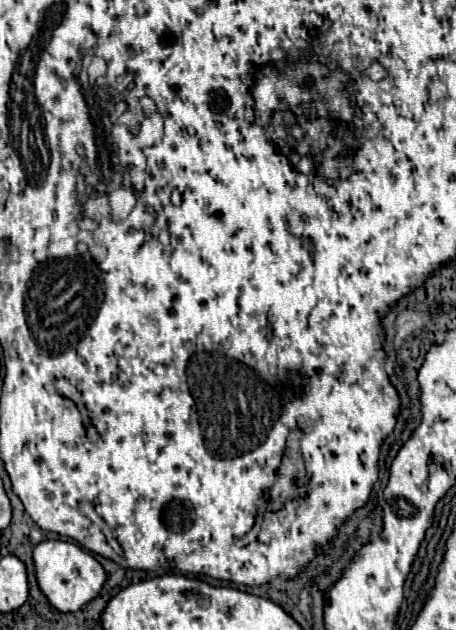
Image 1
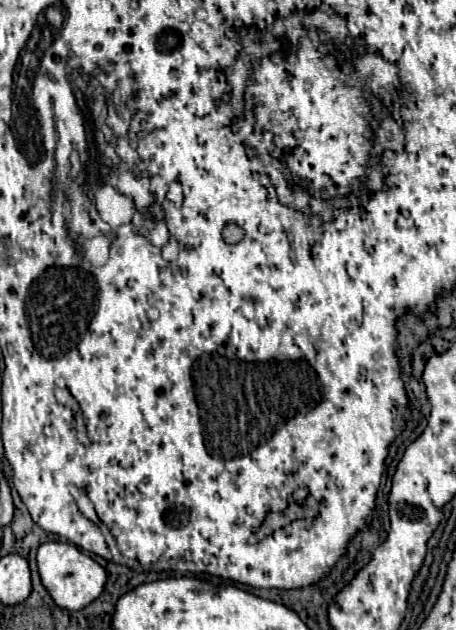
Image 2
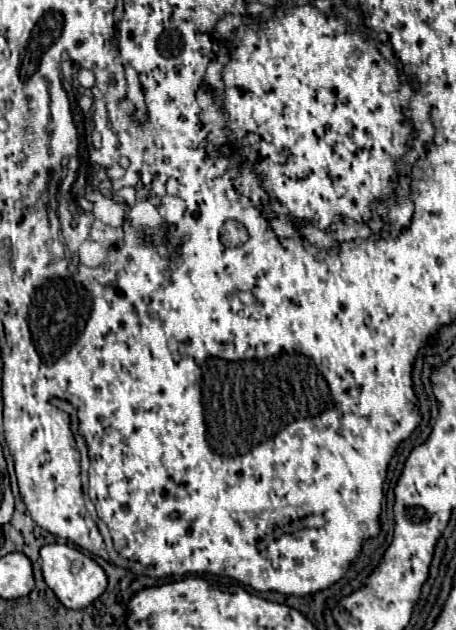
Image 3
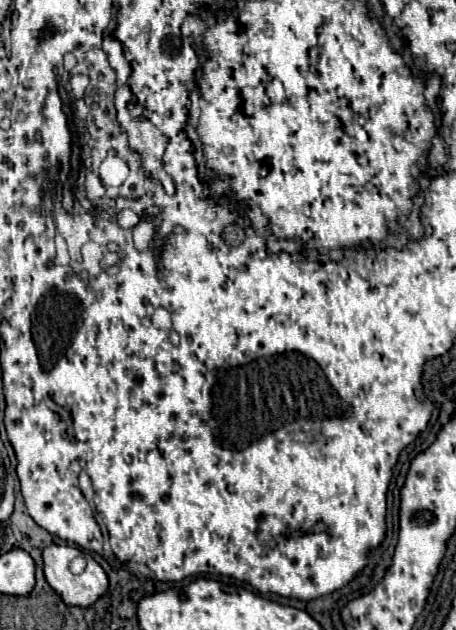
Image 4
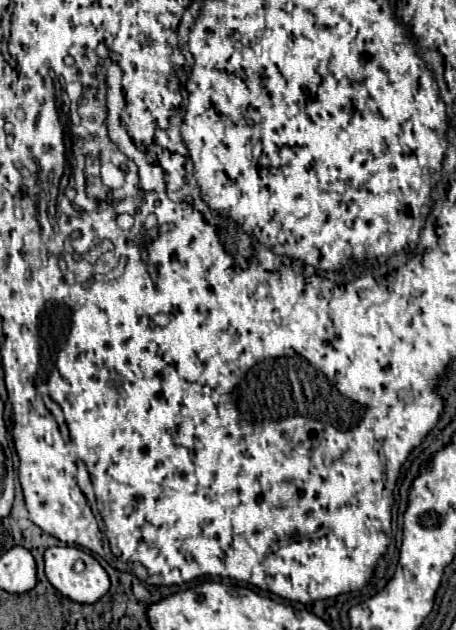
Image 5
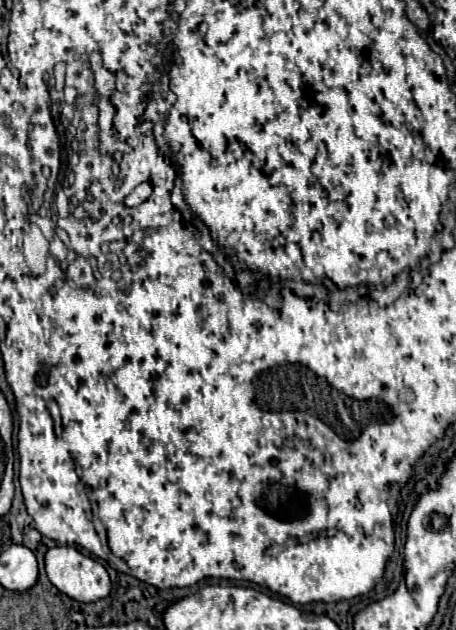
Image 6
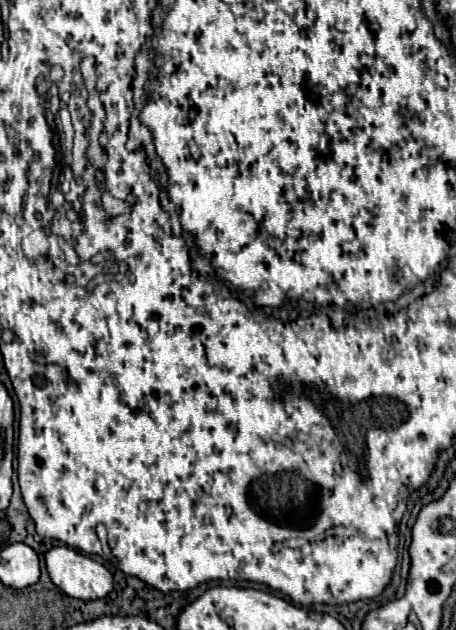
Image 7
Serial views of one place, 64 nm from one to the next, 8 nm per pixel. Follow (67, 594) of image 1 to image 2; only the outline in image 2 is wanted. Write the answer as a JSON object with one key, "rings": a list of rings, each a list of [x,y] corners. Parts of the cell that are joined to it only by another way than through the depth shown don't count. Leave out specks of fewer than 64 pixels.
{"rings":[[[46,542],[38,548],[38,572],[44,588],[56,602],[56,606],[64,610],[82,610],[92,600],[100,596],[106,584],[106,570],[92,560],[88,554],[84,554],[78,546],[68,542]]]}

